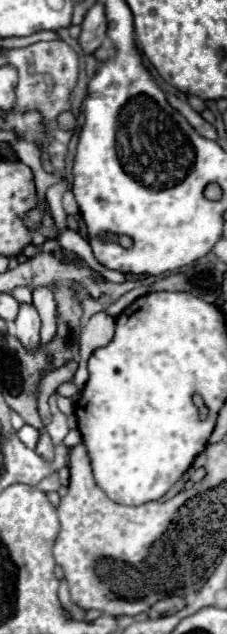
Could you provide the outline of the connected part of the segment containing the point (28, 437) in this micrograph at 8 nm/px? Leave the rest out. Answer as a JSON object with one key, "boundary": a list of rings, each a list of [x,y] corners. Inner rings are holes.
{"boundary":[[[24,425],[24,427],[18,431],[18,437],[20,437],[20,441],[22,441],[26,447],[34,449],[36,443],[38,443],[38,439],[40,439],[40,431],[38,431],[36,427],[32,427],[32,425]]]}

